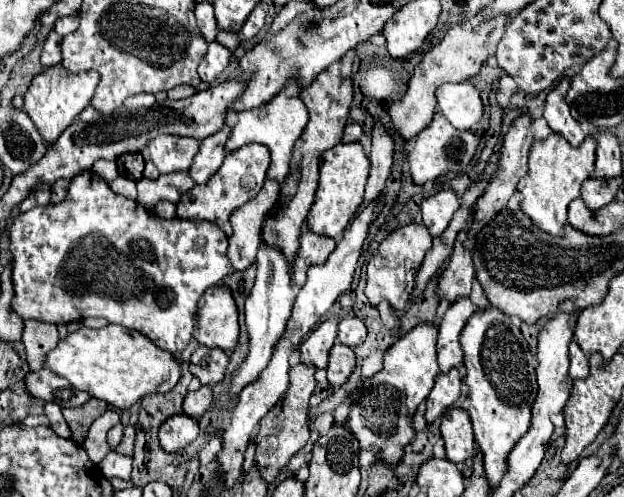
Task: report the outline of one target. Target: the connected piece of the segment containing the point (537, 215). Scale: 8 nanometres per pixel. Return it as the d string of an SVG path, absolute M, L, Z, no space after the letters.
M551 133L545 141L539 141L531 147L529 151L529 171L527 175L517 183L517 191L523 195L521 199L521 211L531 217L535 227L541 227L545 233L561 237L563 235L563 227L567 225L567 207L573 199L579 197L579 189L581 183L593 173L593 165L595 165L595 139L587 137L579 147L569 147L569 143L565 141L563 135L555 135Z

